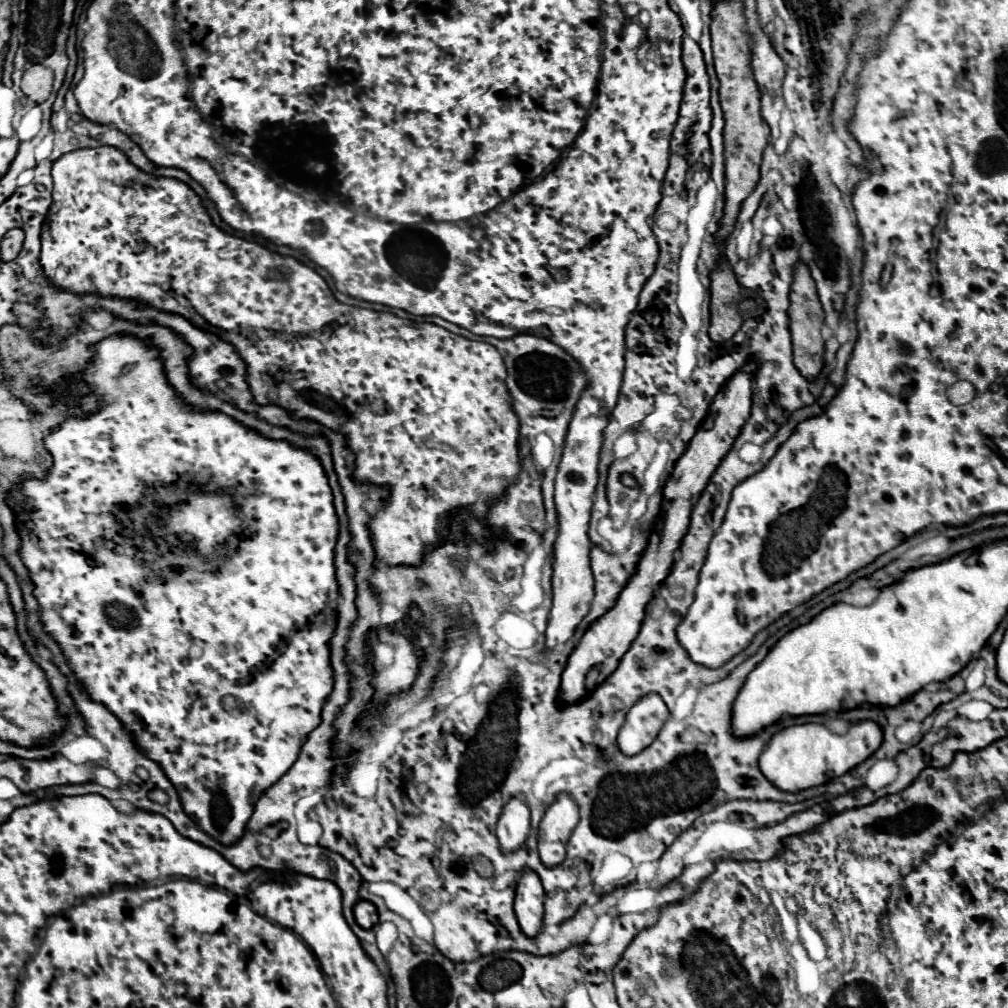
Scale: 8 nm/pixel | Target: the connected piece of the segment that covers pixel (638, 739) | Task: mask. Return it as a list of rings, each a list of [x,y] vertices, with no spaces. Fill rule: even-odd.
[[[654,693],[644,695],[644,697],[628,711],[626,723],[622,725],[622,729],[620,729],[620,733],[618,733],[620,751],[622,751],[624,755],[636,755],[636,753],[640,753],[644,747],[648,747],[648,745],[656,739],[656,735],[660,733],[664,721],[668,719],[668,715],[670,715],[670,713],[668,713],[668,707],[666,707],[666,703],[662,701],[660,695],[654,695]]]

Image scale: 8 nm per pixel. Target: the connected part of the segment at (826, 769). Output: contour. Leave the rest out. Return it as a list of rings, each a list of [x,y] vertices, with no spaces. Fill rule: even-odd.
[[[874,721],[850,723],[844,735],[832,733],[826,725],[804,723],[792,725],[772,735],[766,749],[760,755],[762,773],[782,791],[798,793],[802,789],[824,785],[834,777],[840,777],[866,761],[882,743],[882,729]]]

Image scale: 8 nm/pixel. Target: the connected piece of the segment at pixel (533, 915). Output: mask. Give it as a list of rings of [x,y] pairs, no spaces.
[[[524,871],[516,885],[516,901],[514,911],[518,915],[518,923],[522,931],[532,937],[540,931],[544,917],[544,889],[536,875],[536,871]]]

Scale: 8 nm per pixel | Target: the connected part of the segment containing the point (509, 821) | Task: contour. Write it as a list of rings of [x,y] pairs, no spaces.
[[[510,797],[498,819],[496,835],[504,851],[516,851],[528,837],[530,809],[522,797]]]

